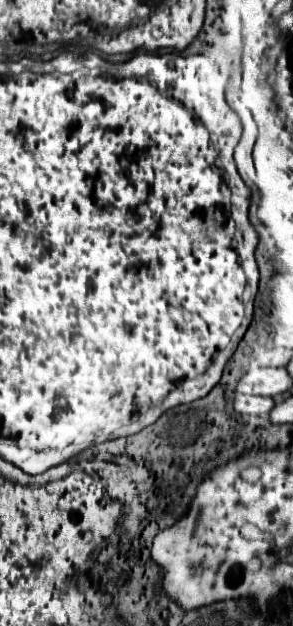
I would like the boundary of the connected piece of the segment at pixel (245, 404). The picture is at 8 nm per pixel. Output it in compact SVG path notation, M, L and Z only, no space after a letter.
M237 395L235 399L235 411L247 413L247 415L269 415L275 407L275 401L271 397L253 397L253 395Z

